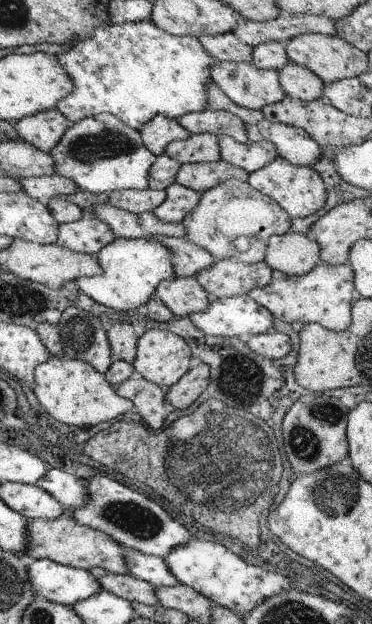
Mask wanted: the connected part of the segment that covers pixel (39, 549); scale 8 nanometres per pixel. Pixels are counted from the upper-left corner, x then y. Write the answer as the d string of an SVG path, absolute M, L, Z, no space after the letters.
M63 513L53 520L27 519L27 534L27 550L24 554L32 557L32 559L48 558L56 563L87 571L90 568L102 568L115 574L128 573L123 560L123 551L126 548L123 548L112 537L108 537L100 530L73 521L68 514Z

